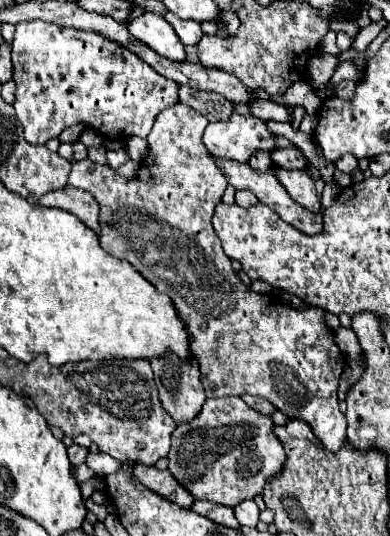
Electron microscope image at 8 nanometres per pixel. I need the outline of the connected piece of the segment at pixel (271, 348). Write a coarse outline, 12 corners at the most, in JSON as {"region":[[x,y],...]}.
{"region":[[181,102],[135,178],[89,158],[99,244],[189,326],[207,398],[347,440],[321,308],[253,292],[211,226],[225,174]]}

